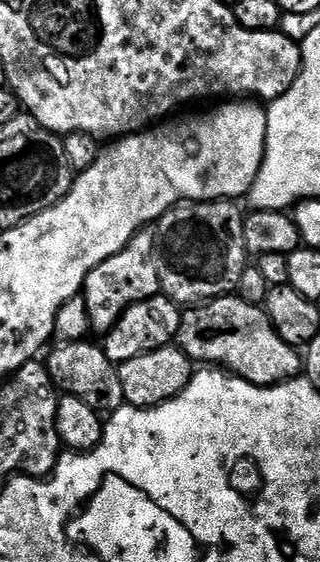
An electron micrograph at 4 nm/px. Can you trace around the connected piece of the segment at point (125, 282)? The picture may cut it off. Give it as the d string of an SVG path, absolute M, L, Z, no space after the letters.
M154 230L138 231L125 249L97 265L89 272L83 282L81 292L89 309L92 332L106 333L113 324L135 303L160 294L159 265L157 262L157 235Z

